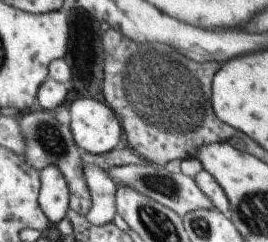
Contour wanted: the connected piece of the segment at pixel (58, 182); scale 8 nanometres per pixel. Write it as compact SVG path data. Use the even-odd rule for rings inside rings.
M46 165L40 172L39 204L52 223L60 223L69 207L69 187L58 167Z

